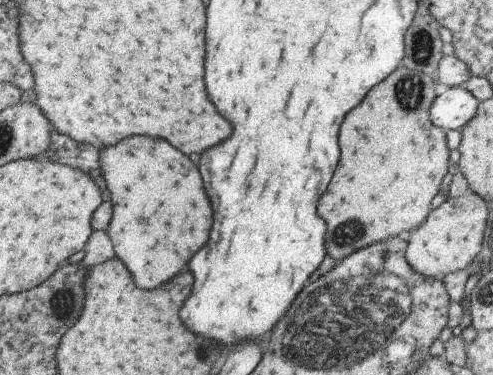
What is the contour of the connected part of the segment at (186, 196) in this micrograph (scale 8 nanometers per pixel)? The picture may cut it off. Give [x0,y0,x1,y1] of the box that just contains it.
[98,135,212,289]

